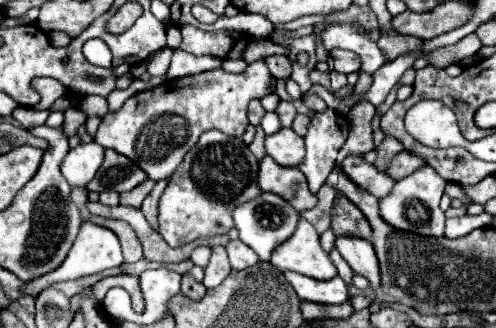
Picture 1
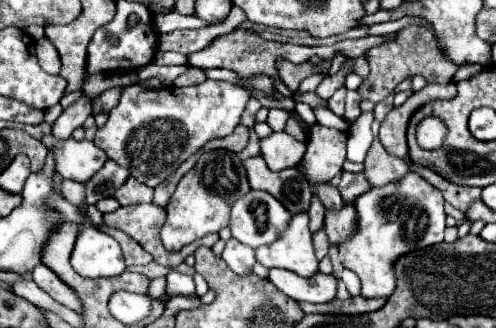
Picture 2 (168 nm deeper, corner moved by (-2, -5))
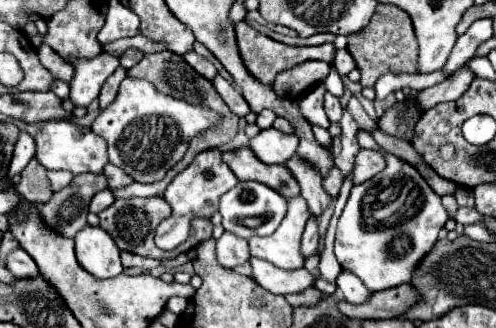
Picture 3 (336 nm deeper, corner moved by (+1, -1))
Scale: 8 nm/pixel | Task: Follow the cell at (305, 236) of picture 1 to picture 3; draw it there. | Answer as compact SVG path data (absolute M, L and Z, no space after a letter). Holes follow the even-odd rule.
M302 197L288 201L288 213L282 219L280 227L268 237L252 237L250 255L270 261L282 269L300 269L304 267L304 255L300 251L300 239L304 225L310 217L310 209Z

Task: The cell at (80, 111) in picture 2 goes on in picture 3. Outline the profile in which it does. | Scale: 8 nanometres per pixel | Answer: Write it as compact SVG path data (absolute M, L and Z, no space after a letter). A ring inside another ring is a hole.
M100 53L94 59L70 61L70 63L76 69L74 79L70 81L70 99L74 107L88 107L98 97L102 83L120 65L118 57L108 53Z

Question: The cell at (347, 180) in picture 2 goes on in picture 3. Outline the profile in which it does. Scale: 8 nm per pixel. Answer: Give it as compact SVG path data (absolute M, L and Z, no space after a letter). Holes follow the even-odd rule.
M332 167L332 169L330 169L330 173L326 175L326 179L322 181L322 185L324 185L324 189L326 189L330 195L338 197L340 187L342 187L342 181L344 181L344 177L342 177L340 169L338 169L338 167Z

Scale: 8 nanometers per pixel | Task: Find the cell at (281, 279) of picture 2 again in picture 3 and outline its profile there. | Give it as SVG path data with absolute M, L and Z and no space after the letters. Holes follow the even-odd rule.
M252 257L250 263L252 263L252 271L254 271L252 277L270 293L290 295L290 293L302 293L304 289L314 287L314 277L304 267L286 271L272 263L256 259L256 257Z

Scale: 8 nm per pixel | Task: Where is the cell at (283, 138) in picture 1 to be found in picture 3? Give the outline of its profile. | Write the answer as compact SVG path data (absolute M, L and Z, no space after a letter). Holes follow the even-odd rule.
M274 127L260 131L252 141L250 149L256 153L258 159L262 159L266 165L286 163L290 157L296 155L300 139L294 137L294 133L286 135Z

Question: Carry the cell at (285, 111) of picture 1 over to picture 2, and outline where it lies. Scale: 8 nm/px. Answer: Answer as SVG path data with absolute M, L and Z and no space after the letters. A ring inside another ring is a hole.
M271 109L271 111L269 111L269 117L267 117L267 125L269 125L273 131L283 131L287 119L289 119L289 113L287 113L285 109Z

